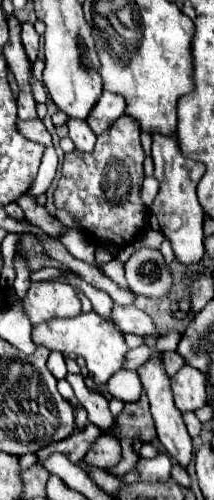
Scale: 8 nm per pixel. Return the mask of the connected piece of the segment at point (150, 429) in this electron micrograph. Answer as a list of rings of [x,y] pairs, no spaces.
[[[145,392],[141,394],[139,402],[125,404],[123,412],[115,416],[115,426],[107,432],[119,440],[122,448],[122,458],[120,462],[111,468],[109,472],[115,476],[125,476],[127,472],[135,470],[137,464],[137,454],[133,450],[133,444],[139,442],[153,442],[155,436],[155,426],[153,418],[149,412],[149,402],[145,400]]]

